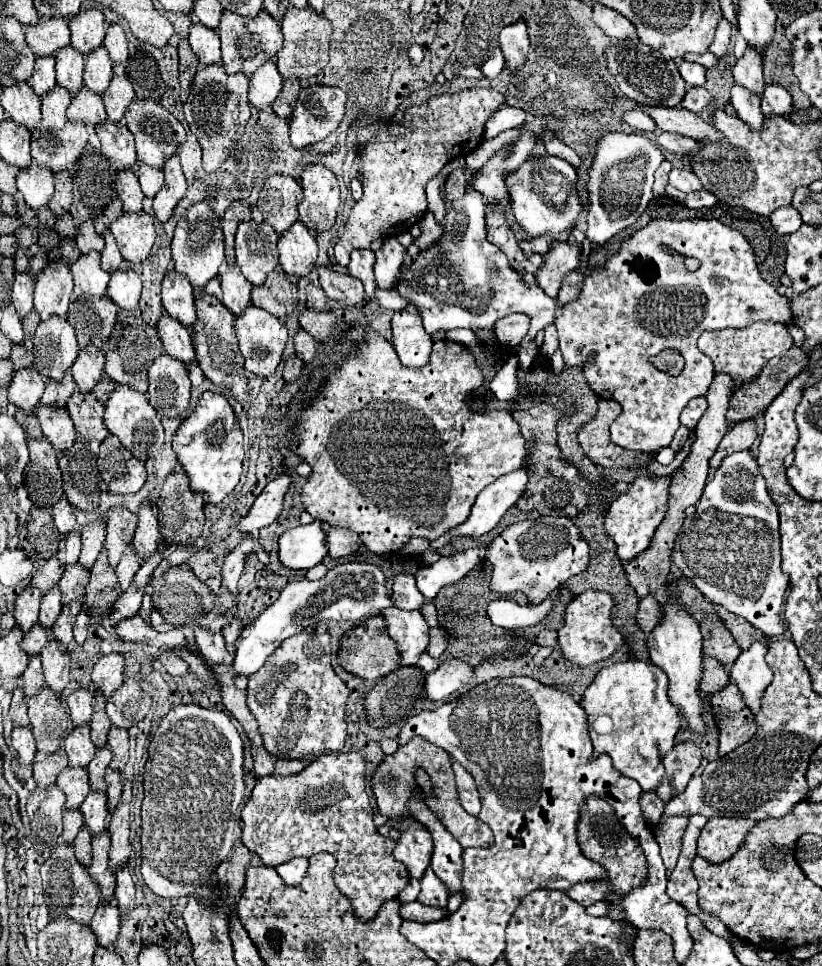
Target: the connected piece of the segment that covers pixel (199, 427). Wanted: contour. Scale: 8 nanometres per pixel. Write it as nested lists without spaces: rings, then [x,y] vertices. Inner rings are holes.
[[[204,392],[200,396],[194,412],[178,426],[172,446],[190,478],[192,490],[202,492],[206,502],[210,504],[222,502],[238,484],[244,460],[242,430],[232,406],[222,394]]]

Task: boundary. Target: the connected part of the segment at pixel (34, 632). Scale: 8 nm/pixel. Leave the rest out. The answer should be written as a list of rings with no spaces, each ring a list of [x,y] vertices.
[[[36,624],[32,626],[26,634],[24,634],[24,640],[22,640],[22,648],[26,654],[40,654],[40,650],[44,648],[44,644],[48,644],[52,640],[52,632],[46,630],[42,624]]]

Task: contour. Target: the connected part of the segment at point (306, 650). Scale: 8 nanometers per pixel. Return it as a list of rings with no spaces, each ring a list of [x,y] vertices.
[[[296,634],[264,662],[264,666],[254,672],[248,680],[248,708],[254,714],[254,718],[260,724],[260,734],[264,748],[276,756],[276,758],[298,758],[298,760],[308,760],[312,756],[328,754],[328,752],[340,752],[346,742],[346,700],[348,700],[348,688],[346,684],[334,674],[330,666],[330,634]]]

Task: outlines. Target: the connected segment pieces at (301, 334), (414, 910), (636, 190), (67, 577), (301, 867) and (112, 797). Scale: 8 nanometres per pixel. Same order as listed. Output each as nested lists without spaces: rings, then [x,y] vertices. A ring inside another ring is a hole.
[[[302,328],[294,334],[294,348],[296,348],[296,356],[302,358],[304,362],[310,362],[316,356],[316,342],[314,342],[314,338]]]
[[[408,902],[402,904],[398,910],[402,920],[414,920],[414,922],[434,922],[434,920],[442,920],[446,916],[446,910],[438,910],[438,908],[428,908],[424,904],[418,902]]]
[[[608,132],[596,140],[594,162],[588,168],[588,230],[586,236],[592,244],[604,244],[614,234],[634,224],[652,200],[654,172],[662,164],[664,156],[660,148],[646,134]]]
[[[80,562],[66,566],[66,570],[64,570],[64,574],[58,582],[58,588],[62,592],[62,602],[66,604],[68,600],[74,600],[76,596],[82,596],[84,588],[88,584],[88,578],[90,578],[90,570],[84,568]]]
[[[294,858],[276,868],[276,872],[286,880],[286,884],[296,884],[304,878],[304,872],[308,870],[308,860],[306,858]]]
[[[108,768],[106,770],[106,794],[108,794],[108,810],[112,812],[120,800],[120,794],[122,794],[122,774],[118,770],[112,770]]]

